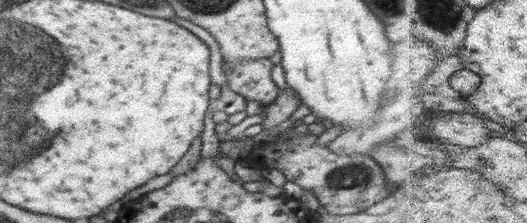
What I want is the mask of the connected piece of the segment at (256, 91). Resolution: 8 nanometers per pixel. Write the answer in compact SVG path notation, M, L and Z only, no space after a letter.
M264 58L242 60L236 65L224 61L221 68L226 74L226 85L230 91L244 96L247 101L268 106L278 98L281 91L270 76L273 66L270 58Z

